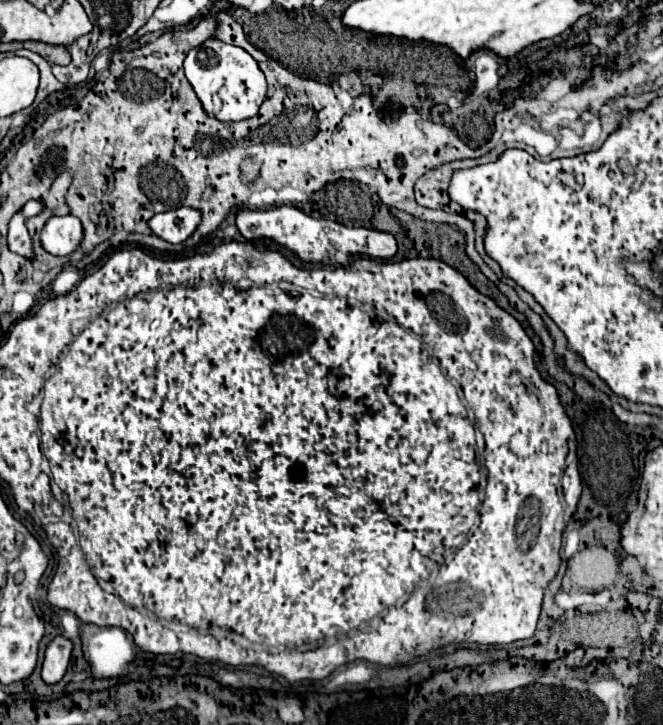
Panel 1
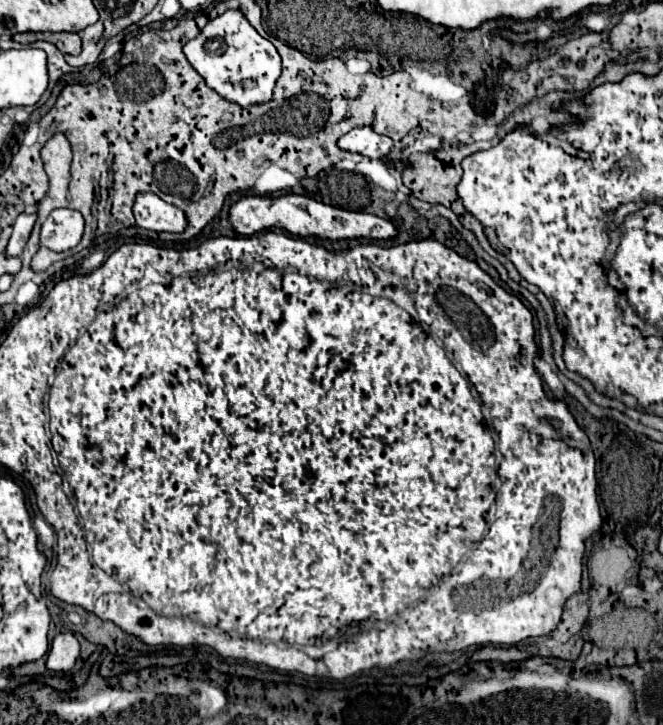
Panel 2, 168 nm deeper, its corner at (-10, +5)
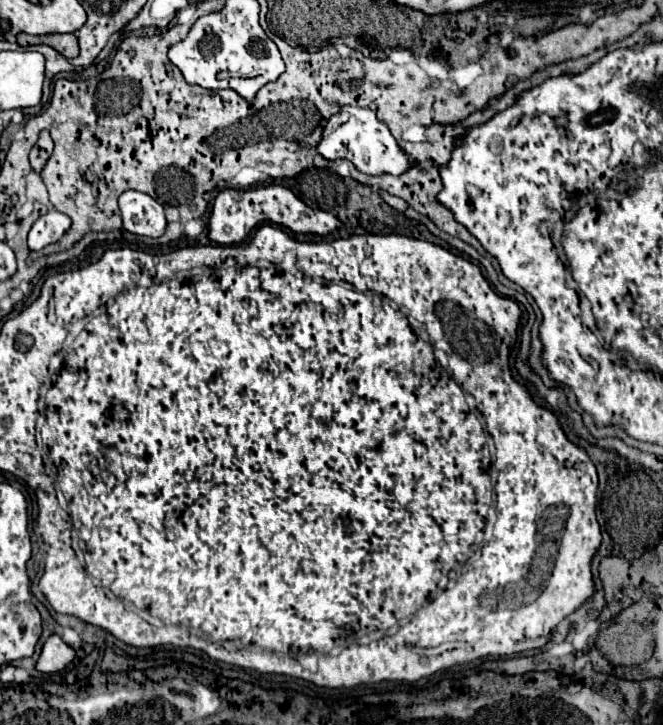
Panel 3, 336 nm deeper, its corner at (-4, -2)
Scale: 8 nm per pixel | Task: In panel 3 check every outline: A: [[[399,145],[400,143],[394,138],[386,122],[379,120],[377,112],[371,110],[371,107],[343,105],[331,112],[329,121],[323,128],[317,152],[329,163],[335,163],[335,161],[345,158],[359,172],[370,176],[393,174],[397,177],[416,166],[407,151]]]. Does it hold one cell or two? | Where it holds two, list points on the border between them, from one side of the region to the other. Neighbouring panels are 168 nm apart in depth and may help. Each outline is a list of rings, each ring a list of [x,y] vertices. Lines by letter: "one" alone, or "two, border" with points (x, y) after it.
A: one

